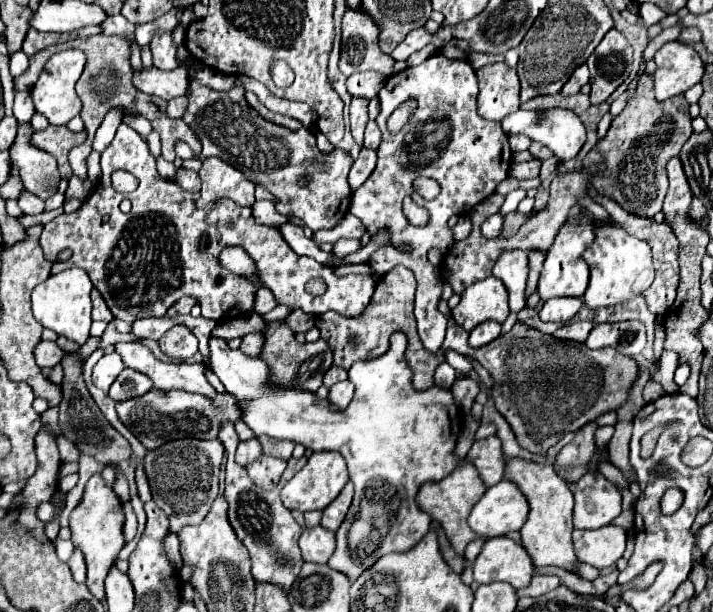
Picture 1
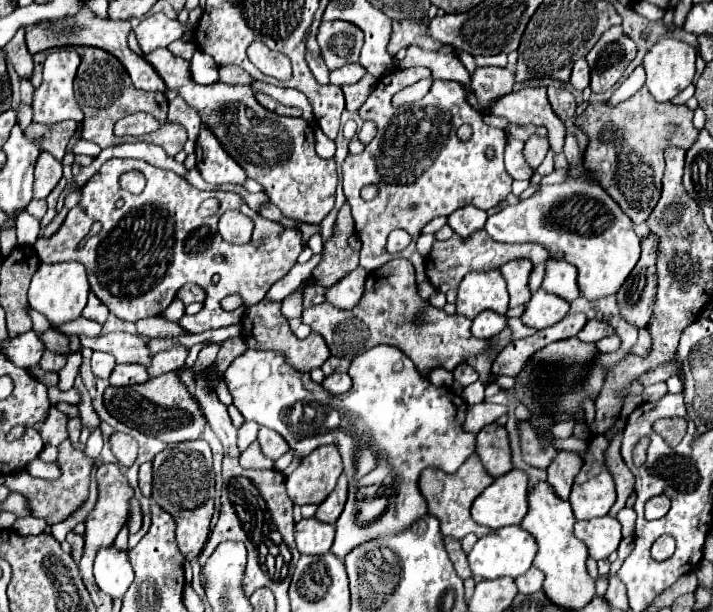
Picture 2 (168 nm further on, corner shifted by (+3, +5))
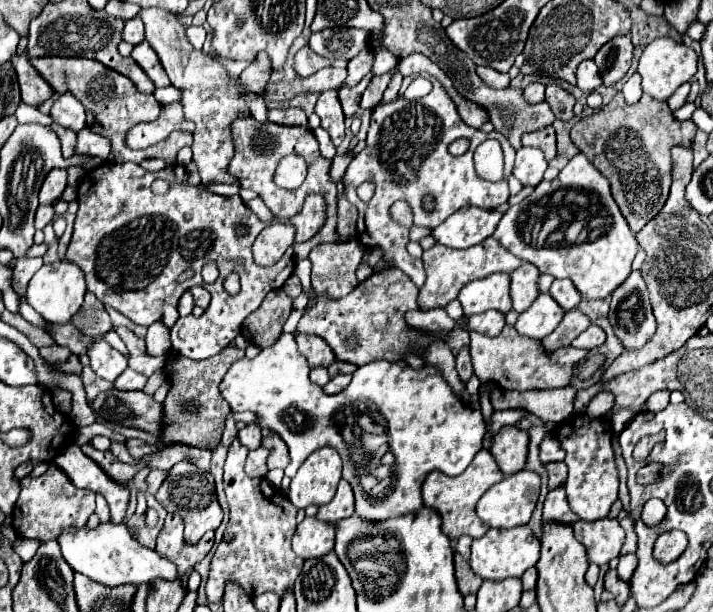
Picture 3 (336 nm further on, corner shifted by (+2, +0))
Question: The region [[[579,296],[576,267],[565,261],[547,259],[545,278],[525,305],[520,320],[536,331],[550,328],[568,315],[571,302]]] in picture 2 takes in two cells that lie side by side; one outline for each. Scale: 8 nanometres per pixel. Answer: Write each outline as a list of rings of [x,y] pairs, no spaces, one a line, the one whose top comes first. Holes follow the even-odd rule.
[[[547,259],[545,278],[541,287],[546,292],[560,296],[568,303],[574,302],[581,296],[576,267],[565,261]]]
[[[540,287],[525,305],[520,320],[524,326],[542,330],[554,326],[568,315],[571,303]]]

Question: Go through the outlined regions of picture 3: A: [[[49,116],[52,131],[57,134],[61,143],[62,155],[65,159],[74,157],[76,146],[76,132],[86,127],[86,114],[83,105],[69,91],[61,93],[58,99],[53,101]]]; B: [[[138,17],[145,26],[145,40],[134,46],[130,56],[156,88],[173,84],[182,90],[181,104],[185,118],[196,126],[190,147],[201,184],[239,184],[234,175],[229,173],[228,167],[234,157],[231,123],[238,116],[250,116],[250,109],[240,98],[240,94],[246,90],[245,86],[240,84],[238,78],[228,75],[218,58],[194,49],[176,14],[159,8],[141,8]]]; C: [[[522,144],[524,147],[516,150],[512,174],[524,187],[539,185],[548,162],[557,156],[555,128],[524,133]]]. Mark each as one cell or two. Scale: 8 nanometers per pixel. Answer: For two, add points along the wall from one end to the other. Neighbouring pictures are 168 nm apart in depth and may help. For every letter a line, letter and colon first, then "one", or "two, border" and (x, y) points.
A: two, border (52, 122), (64, 126), (76, 131)
B: two, border (145, 39), (158, 56), (171, 84)
C: two, border (524, 147), (533, 146), (538, 148), (547, 162)

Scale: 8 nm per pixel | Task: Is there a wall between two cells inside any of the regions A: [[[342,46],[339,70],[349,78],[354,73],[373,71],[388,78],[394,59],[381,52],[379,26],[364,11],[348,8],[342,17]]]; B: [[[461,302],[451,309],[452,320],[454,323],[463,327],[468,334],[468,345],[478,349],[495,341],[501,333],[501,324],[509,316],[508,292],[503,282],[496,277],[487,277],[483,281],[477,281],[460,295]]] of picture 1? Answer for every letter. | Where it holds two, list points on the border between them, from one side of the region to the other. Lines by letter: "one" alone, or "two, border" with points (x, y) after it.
A: one
B: two, border (500, 324), (496, 320), (484, 320), (468, 332)

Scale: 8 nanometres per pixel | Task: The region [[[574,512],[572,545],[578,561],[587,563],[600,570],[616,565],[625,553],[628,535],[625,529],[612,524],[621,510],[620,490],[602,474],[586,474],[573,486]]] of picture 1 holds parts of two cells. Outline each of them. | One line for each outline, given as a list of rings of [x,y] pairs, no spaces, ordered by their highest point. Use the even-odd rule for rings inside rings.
[[[586,474],[573,486],[573,526],[595,530],[612,524],[621,510],[620,490],[602,474]]]
[[[613,524],[595,530],[577,530],[572,533],[572,545],[578,561],[600,570],[616,565],[625,553],[628,535],[625,529]]]

